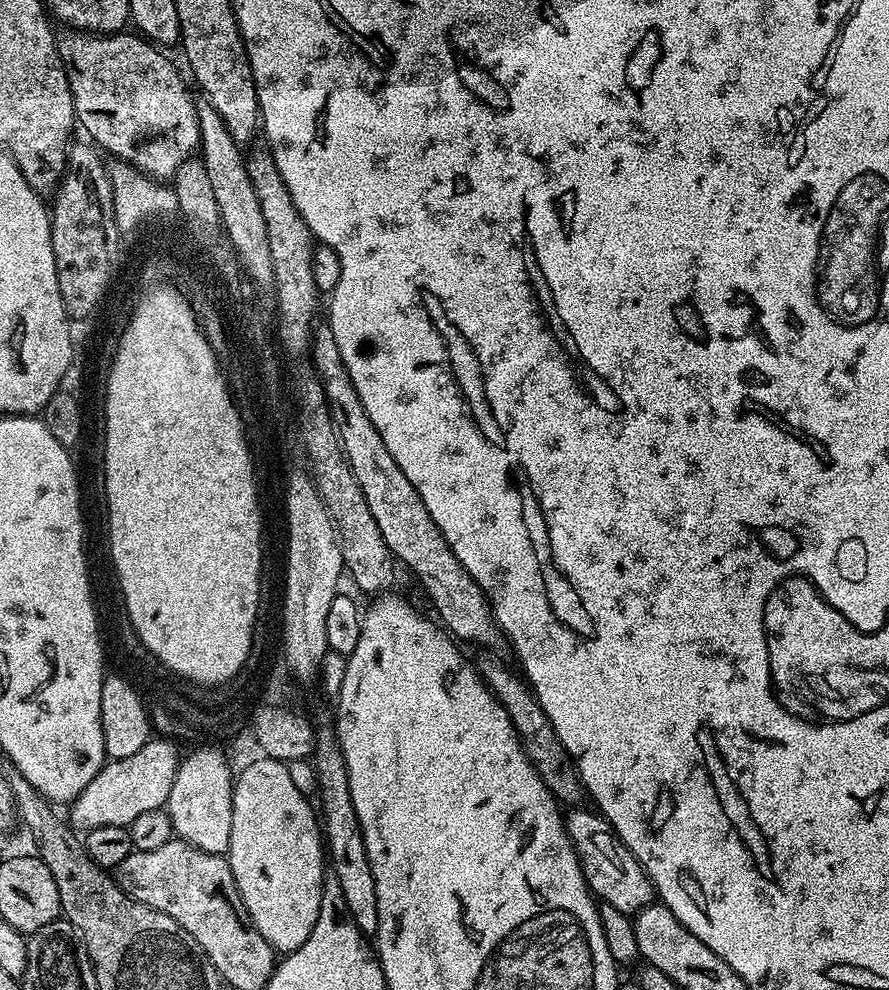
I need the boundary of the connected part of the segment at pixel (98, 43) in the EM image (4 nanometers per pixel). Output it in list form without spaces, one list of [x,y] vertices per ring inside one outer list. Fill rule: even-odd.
[[[79,30],[65,33],[58,43],[74,98],[77,125],[84,127],[93,136],[91,139],[105,153],[116,156],[117,161],[132,164],[157,182],[171,181],[179,167],[193,159],[201,147],[197,101],[188,93],[189,81],[180,77],[179,70],[157,45],[139,34],[128,30],[111,34]]]

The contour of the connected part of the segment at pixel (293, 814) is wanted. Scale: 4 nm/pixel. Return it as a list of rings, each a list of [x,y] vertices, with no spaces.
[[[265,758],[255,763],[254,766],[247,766],[238,772],[232,785],[232,825],[230,826],[230,846],[226,853],[226,859],[230,870],[234,874],[234,882],[240,891],[240,902],[247,919],[252,927],[258,930],[258,934],[262,934],[262,938],[266,938],[266,942],[270,942],[270,946],[280,954],[298,950],[298,946],[302,946],[302,942],[306,942],[306,938],[310,938],[310,930],[314,930],[314,922],[318,922],[326,875],[326,848],[322,843],[322,828],[318,823],[317,813],[316,816],[312,813],[307,798],[300,793],[300,788],[296,785],[296,780],[292,777],[292,772],[288,768],[291,767],[285,761]]]

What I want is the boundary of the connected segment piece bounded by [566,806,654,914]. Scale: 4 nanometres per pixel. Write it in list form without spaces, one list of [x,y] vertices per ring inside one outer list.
[[[576,806],[567,813],[568,836],[576,847],[576,857],[584,871],[588,887],[593,897],[629,914],[641,912],[654,900],[652,879],[644,872],[644,867],[634,858],[632,851],[620,841],[615,832],[605,827],[606,821],[599,811],[587,812],[587,807]]]

